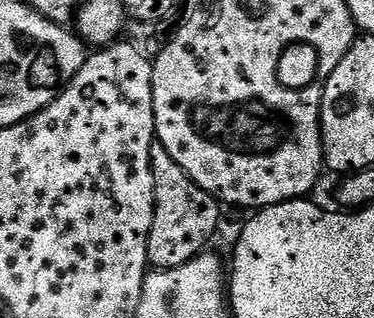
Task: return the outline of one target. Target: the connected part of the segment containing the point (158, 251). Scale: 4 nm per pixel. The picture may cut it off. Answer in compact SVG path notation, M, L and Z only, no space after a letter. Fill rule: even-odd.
M154 144L151 148L151 168L153 169L153 223L149 233L149 266L159 270L179 268L208 247L205 245L217 230L222 207L217 199L203 188L196 186L187 176L187 172L183 172L183 168L179 168L179 164L175 164L175 160L171 160L171 156L159 144Z

